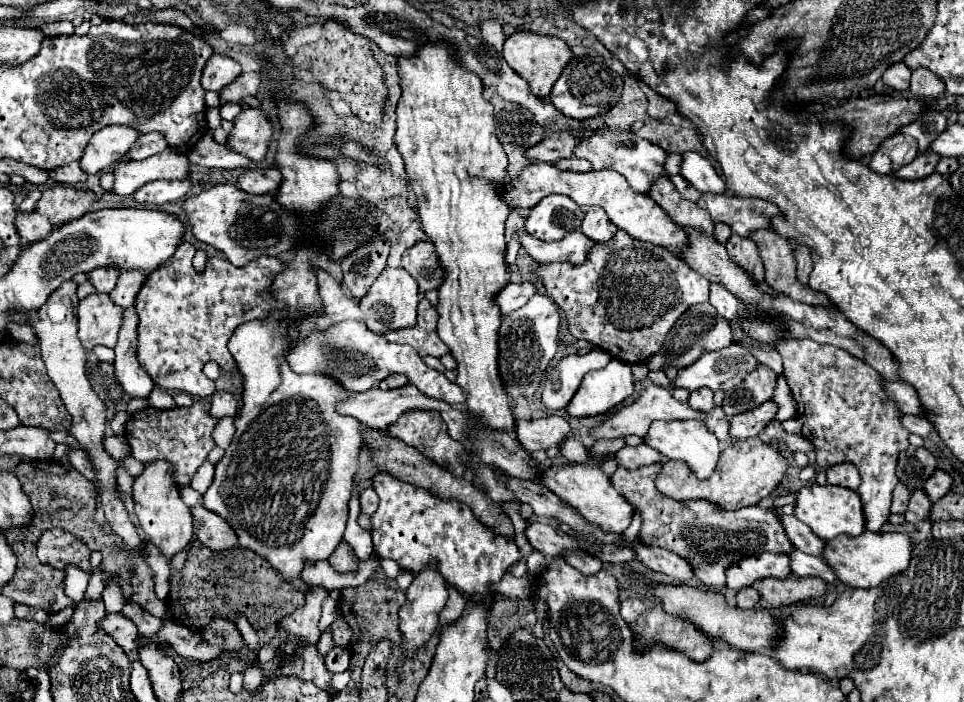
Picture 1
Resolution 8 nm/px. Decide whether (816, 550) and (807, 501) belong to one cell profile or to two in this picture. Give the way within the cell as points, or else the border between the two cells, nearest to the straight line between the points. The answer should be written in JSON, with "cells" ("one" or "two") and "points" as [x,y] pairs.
{"cells":"two","points":[[794,515],[796,515],[798,520],[806,524],[807,527],[810,527],[811,531],[818,538],[825,541]]}

